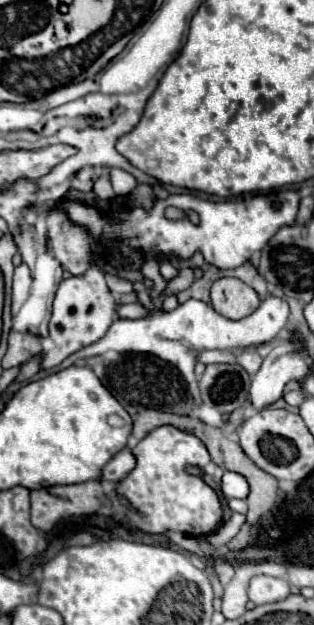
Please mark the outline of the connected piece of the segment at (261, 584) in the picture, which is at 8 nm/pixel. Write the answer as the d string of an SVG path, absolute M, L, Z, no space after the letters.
M255 575L249 585L249 599L255 605L265 605L265 603L275 603L291 595L289 583L283 579L267 577L267 575Z

